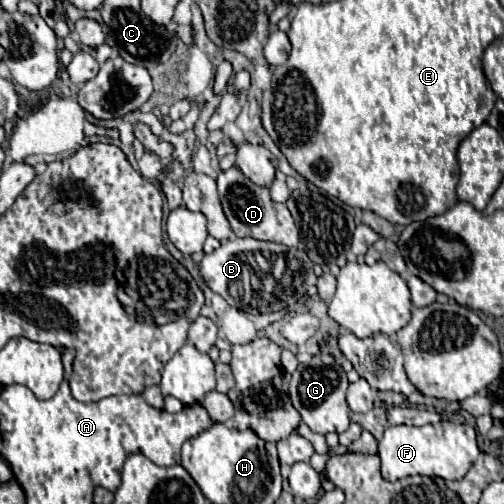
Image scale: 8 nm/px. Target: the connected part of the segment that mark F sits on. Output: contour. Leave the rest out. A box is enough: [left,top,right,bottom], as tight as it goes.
[379,418,480,482]

